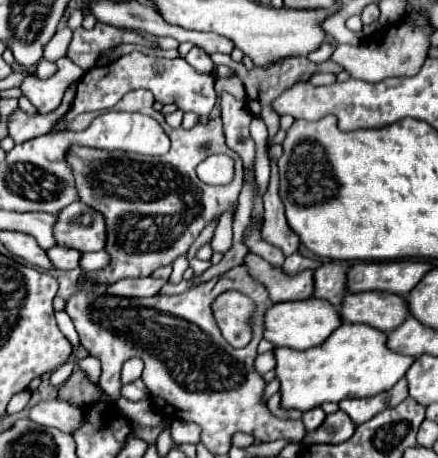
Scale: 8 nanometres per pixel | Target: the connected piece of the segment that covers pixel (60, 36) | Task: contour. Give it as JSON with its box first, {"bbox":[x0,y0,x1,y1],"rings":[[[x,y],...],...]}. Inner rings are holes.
{"bbox":[44,28,72,62],"rings":[[[62,28],[62,30],[58,30],[58,32],[52,36],[50,44],[46,46],[46,50],[44,50],[44,58],[50,60],[50,62],[54,62],[54,60],[66,56],[68,46],[70,46],[70,40],[72,40],[72,30],[70,30],[70,28]]]}

